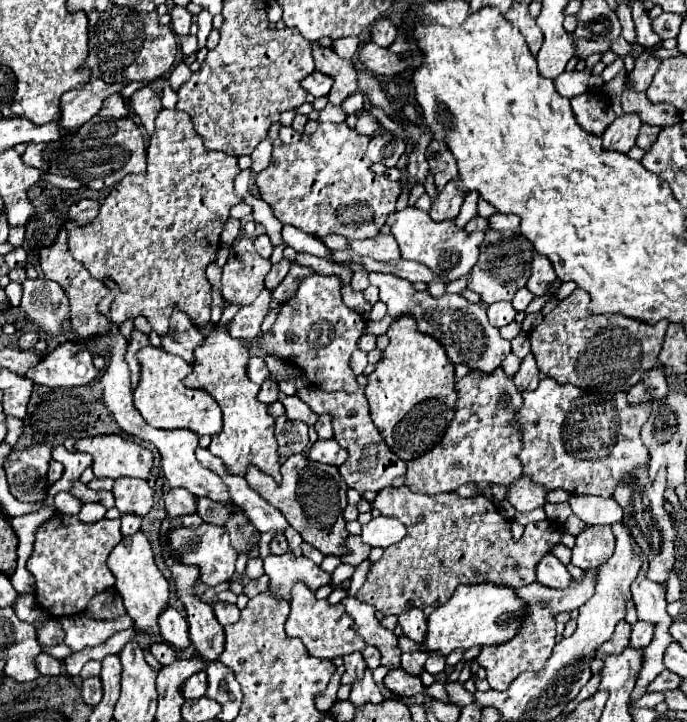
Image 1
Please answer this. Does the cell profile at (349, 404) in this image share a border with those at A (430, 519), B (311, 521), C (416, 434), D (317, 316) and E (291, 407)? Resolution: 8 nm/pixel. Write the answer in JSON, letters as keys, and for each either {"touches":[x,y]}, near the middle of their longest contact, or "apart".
{"A":{"touches":[385,487]},"B":{"touches":[342,477]},"C":{"touches":[378,429]},"D":{"touches":[334,390]},"E":{"touches":[307,404]}}

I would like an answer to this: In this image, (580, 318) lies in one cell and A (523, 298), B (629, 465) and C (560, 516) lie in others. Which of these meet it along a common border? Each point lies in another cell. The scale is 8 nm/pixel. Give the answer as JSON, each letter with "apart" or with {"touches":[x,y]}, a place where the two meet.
{"A":"apart","B":{"touches":[573,385]},"C":"apart"}

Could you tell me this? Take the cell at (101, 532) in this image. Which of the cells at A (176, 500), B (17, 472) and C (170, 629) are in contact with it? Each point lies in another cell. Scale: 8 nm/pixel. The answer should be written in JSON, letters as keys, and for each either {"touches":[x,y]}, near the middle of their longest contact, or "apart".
{"A":"apart","B":"apart","C":"apart"}

